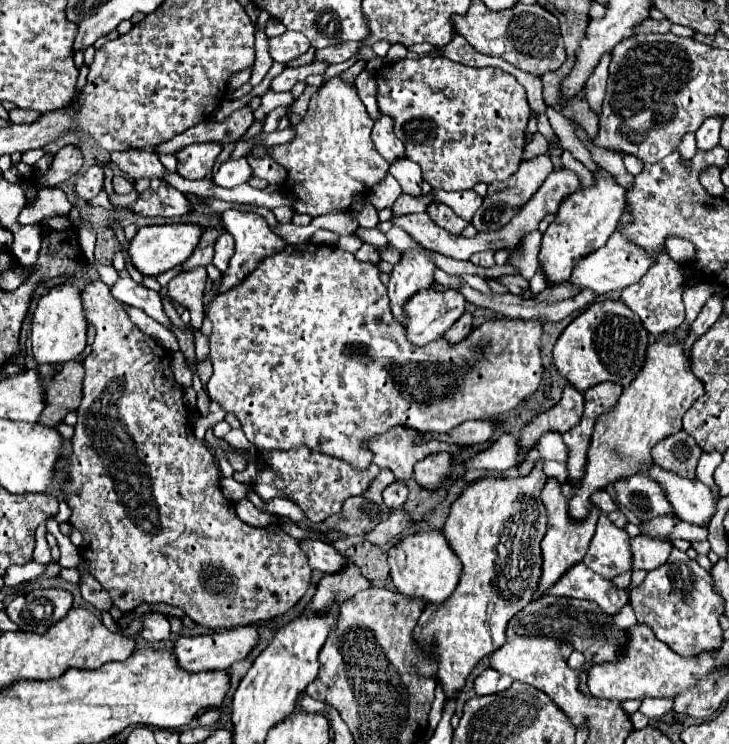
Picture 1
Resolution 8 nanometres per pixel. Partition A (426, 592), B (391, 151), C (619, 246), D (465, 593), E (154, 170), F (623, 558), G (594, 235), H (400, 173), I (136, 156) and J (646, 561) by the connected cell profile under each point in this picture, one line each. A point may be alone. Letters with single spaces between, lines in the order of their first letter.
A
B
C
D
E I
F
G
H
J

